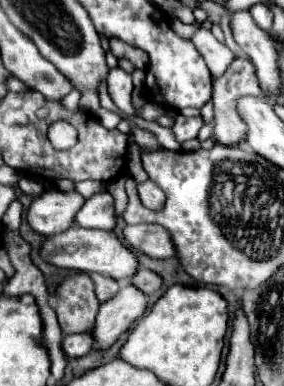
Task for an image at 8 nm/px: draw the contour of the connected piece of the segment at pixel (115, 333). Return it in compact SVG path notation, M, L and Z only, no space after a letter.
M126 284L120 292L100 306L96 326L92 330L94 348L108 350L146 310L146 296L138 288Z

